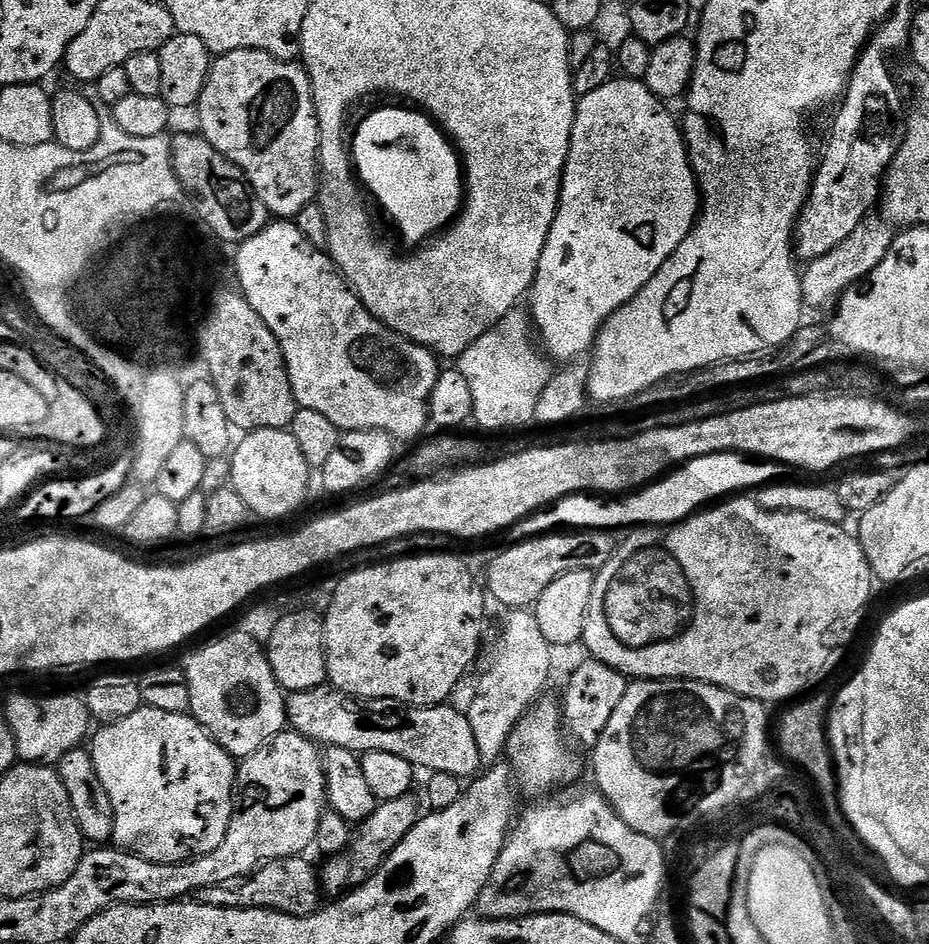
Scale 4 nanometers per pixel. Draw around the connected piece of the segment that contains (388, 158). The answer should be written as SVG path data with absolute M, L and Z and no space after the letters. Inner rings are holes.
M380 108L370 113L357 126L356 137L351 137L350 155L359 183L372 191L401 238L420 246L441 235L460 215L466 172L444 129L423 111L408 108Z

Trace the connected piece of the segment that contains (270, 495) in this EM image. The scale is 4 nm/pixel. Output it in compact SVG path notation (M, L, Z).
M257 428L245 436L248 437L241 444L239 441L231 453L230 484L238 490L238 494L242 494L242 502L246 502L249 513L253 517L265 516L268 520L280 520L298 511L300 503L308 496L310 469L291 431L283 428Z

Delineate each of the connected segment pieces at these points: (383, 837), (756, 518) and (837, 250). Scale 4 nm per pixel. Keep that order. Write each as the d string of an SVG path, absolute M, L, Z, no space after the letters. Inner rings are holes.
M406 795L401 800L385 800L366 818L361 824L355 825L352 840L348 844L348 851L341 856L329 856L323 861L324 869L319 869L320 886L323 895L328 898L339 898L352 891L357 884L365 884L375 874L382 862L414 830L414 826L420 821L421 813L416 812L416 804L411 795Z
M732 498L729 499L727 502L717 503L715 506L709 507L707 510L697 511L695 514L689 516L687 520L677 523L675 526L665 527L663 531L657 530L655 527L652 526L645 527L642 530L644 533L644 538L640 538L640 530L633 531L630 535L627 535L625 539L628 542L628 546L630 546L630 550L632 550L632 548L636 550L636 548L640 548L640 546L644 546L644 548L646 548L646 544L648 544L648 552L662 552L662 554L666 554L666 556L672 556L672 560L674 560L674 562L678 564L678 568L680 568L680 572L682 572L682 576L684 576L686 588L690 590L690 606L692 606L692 630L690 630L690 632L688 632L688 634L686 634L686 636L682 638L682 640L674 642L674 648L672 648L672 646L668 646L668 648L666 648L666 646L660 646L660 670L654 670L654 680L697 680L698 682L702 682L703 684L713 684L714 686L718 686L719 688L724 688L728 692L734 693L735 696L744 696L745 698L747 698L747 700L759 700L760 703L765 706L773 706L772 704L780 703L780 705L783 705L785 702L795 701L797 698L803 697L805 693L807 693L809 690L815 689L817 686L820 686L815 686L815 684L822 683L823 680L826 679L827 676L830 675L831 672L839 666L840 659L843 658L844 651L846 651L847 648L851 646L852 639L855 638L856 631L859 630L860 623L862 623L864 620L864 611L867 610L868 603L870 603L872 600L872 584L874 585L872 567L870 566L870 562L866 558L866 554L862 550L859 539L857 539L857 537L853 535L853 533L851 536L851 534L848 533L846 529L847 527L838 524L822 522L821 520L819 520L818 518L814 518L810 514L798 514L797 512L767 512L764 507L762 507L762 505L757 504L755 499L752 498Z
M883 219L865 220L858 226L858 230L854 230L854 234L850 234L850 238L846 238L846 242L842 242L842 246L836 246L830 254L824 254L822 258L811 261L803 269L805 305L809 309L824 308L828 303L831 305L833 302L839 301L849 288L854 288L857 284L867 281L868 277L872 275L872 271L882 262L882 258L886 258L893 239L893 229L886 226Z

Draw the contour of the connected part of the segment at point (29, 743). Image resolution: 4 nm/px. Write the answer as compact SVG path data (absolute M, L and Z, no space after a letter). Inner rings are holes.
M12 696L2 708L8 719L12 737L16 739L16 755L25 764L55 766L70 750L81 747L89 739L88 707L77 696Z

